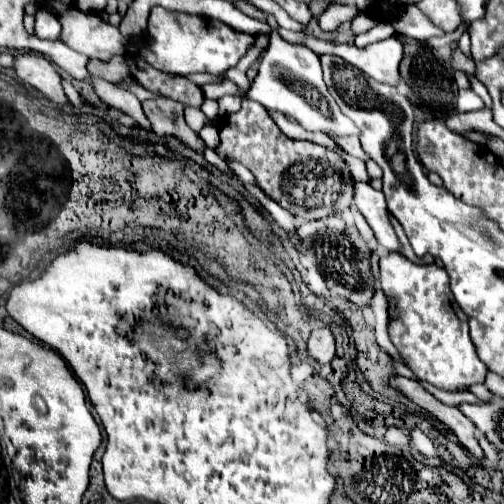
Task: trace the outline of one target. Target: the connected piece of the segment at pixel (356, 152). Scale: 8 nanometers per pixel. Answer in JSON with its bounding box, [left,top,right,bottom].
[328,134,369,162]

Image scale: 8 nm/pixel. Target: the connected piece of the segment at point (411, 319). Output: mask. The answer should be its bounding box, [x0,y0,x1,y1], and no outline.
[380,252,488,392]

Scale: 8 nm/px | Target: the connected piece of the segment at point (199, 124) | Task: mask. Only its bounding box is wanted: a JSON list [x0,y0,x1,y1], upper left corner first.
[184,106,220,134]

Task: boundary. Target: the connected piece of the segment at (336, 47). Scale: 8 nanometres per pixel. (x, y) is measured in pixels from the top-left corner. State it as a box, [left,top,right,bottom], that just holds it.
[278,28,402,86]

